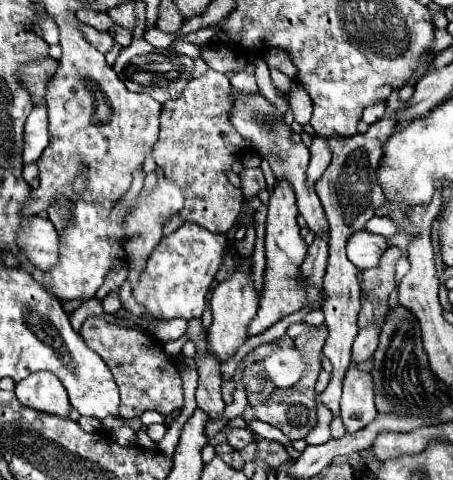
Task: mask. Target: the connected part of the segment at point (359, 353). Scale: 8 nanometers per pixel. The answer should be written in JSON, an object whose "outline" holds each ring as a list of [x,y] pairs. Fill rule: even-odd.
{"outline":[[[367,327],[361,329],[353,347],[351,347],[351,361],[367,361],[369,357],[373,357],[373,351],[377,349],[377,341],[379,341],[379,327]]]}

